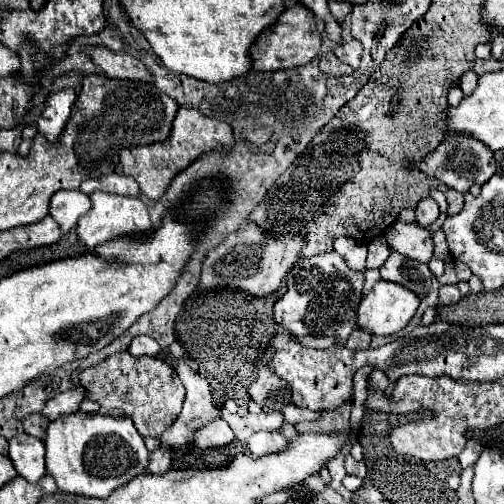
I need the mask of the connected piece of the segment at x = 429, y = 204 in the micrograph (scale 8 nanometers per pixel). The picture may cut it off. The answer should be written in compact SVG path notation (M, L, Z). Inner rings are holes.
M433 198L421 200L421 202L417 204L415 212L417 212L417 222L419 222L421 226L429 226L429 224L433 224L433 222L439 218L439 206L437 206L437 202L435 202Z

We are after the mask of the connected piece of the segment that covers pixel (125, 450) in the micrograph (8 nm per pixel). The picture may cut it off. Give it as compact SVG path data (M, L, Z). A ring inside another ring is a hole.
M115 410L99 412L95 416L81 414L81 412L73 412L69 416L59 416L47 428L45 446L47 446L47 456L45 456L47 472L51 472L51 476L55 478L59 490L67 492L67 494L79 494L79 496L91 496L91 498L107 498L115 488L127 484L129 480L133 480L139 474L147 474L147 466L149 466L149 458L151 458L151 452L147 450L145 440L139 434L139 430L135 428L133 420L127 414L115 412Z

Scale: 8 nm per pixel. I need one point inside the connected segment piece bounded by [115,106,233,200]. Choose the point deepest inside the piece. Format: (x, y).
(153, 166)

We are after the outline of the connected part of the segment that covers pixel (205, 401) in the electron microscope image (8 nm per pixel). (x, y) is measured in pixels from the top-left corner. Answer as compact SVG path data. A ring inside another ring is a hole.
M183 361L179 362L175 370L179 378L181 378L181 382L183 382L186 396L179 416L171 425L171 428L161 436L161 444L163 444L163 446L167 446L167 448L179 448L179 446L185 446L185 444L193 442L195 432L197 432L201 426L205 426L205 424L218 416L228 421L232 430L233 426L235 426L235 422L237 422L237 418L245 418L237 414L230 414L223 408L223 404L219 404L219 398L215 396L215 390L211 392L211 384L207 384L207 380L199 376L199 370L197 370L197 372L191 370L191 368L187 366L187 362Z

